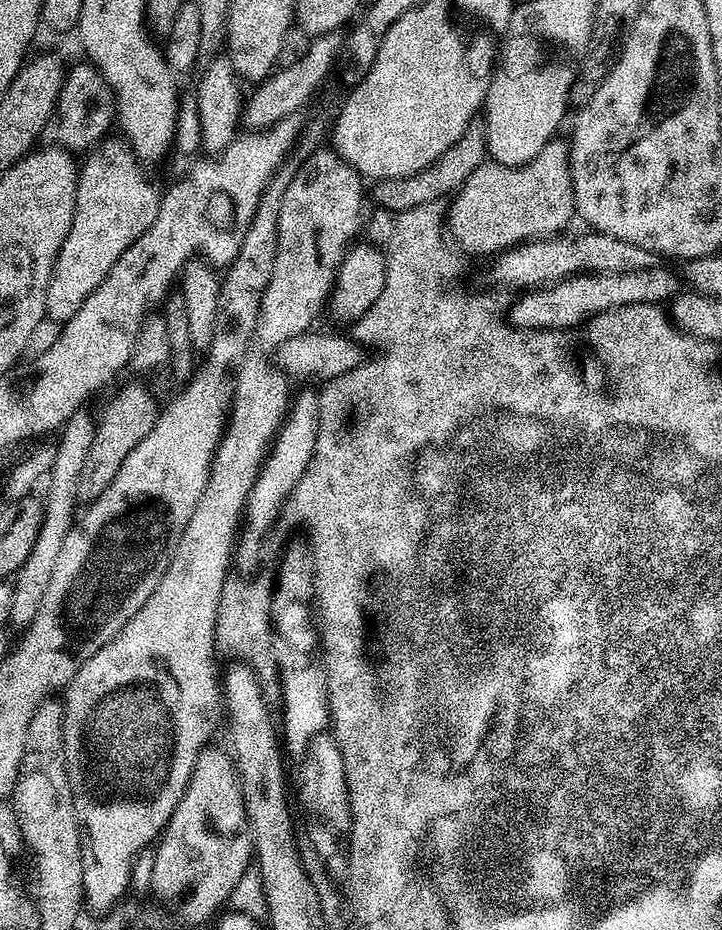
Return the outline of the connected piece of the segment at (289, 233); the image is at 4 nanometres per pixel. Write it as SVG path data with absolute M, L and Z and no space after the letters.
M321 146L317 148L314 154L310 154L306 159L299 161L294 178L290 182L290 186L286 186L286 194L282 194L282 211L278 214L278 258L274 258L274 274L270 274L270 286L266 286L266 294L262 294L262 306L258 314L258 326L256 327L255 347L261 348L268 354L275 353L282 342L290 342L290 338L294 338L298 334L309 331L313 327L312 324L316 320L316 315L321 311L325 311L326 305L332 294L332 286L336 283L336 272L340 268L340 263L344 261L346 249L353 243L356 231L361 231L362 220L360 224L360 211L364 208L364 196L366 200L366 188L364 192L365 181L360 173L353 170L349 164L341 158L331 147Z

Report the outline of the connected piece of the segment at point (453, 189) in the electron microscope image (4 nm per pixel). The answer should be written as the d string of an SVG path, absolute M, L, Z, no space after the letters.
M479 119L472 120L470 126L466 126L462 138L458 138L458 142L454 142L454 146L450 146L450 150L446 150L446 154L442 154L433 164L426 166L418 174L410 174L397 180L379 181L373 187L376 188L373 192L371 189L371 199L373 196L379 207L391 212L414 210L414 206L426 206L435 200L443 201L460 191L466 178L470 178L470 174L474 174L474 170L478 170L478 166L485 163L487 156L488 143L483 123Z

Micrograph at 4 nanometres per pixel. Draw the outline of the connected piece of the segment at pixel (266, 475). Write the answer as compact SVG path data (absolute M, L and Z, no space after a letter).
M315 391L295 393L288 409L288 415L284 417L283 424L280 425L276 439L270 445L270 451L264 458L264 463L260 465L260 472L256 476L254 486L248 495L248 501L244 504L242 513L242 527L238 532L238 539L234 545L234 568L237 573L248 574L252 567L260 560L260 551L264 548L264 539L268 536L268 531L275 526L276 520L281 519L284 503L288 501L288 496L298 486L302 474L306 474L306 466L310 466L310 458L314 454L316 445L316 435L320 429L320 398Z

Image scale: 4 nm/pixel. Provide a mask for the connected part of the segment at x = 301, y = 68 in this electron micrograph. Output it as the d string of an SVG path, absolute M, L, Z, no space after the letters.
M327 32L310 42L310 50L302 57L302 62L285 68L277 67L272 75L264 77L251 89L244 106L243 123L252 130L263 130L282 122L282 118L295 116L300 107L320 88L320 83L327 78L341 55L344 36L340 32Z

